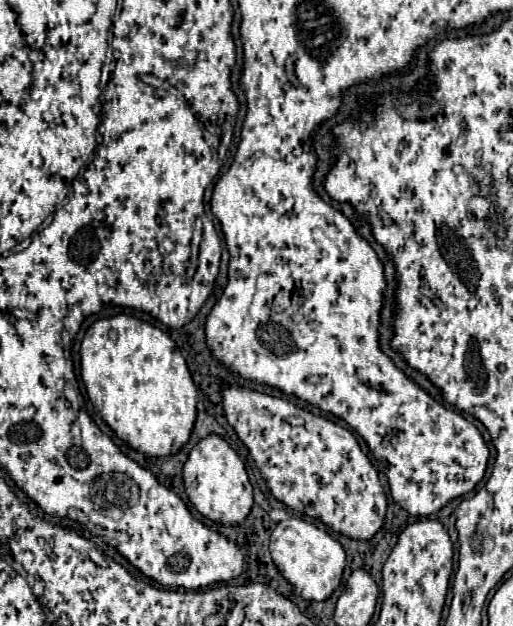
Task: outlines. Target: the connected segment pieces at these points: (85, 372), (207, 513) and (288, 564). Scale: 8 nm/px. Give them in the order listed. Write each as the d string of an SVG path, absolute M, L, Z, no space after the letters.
M113 315L107 319L95 321L83 341L81 341L81 377L87 389L87 395L101 415L101 419L115 431L119 439L129 443L133 449L145 455L171 455L179 451L193 429L195 423L195 403L197 403L197 387L191 379L187 363L175 345L175 341L155 325L141 321L133 315Z
M215 433L203 437L191 449L183 465L183 483L185 483L185 493L189 501L195 505L195 509L203 517L211 521L217 521L223 525L237 525L245 521L245 517L253 507L253 487L249 483L243 461L231 449L231 445Z
M289 517L277 523L271 533L269 549L281 575L295 587L295 591L303 599L325 601L341 583L341 575L345 569L345 551L341 543L333 539L325 529L303 517Z

